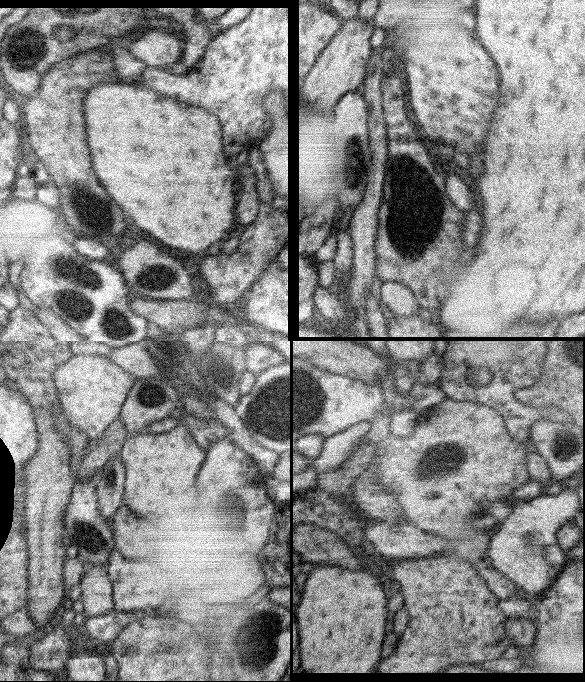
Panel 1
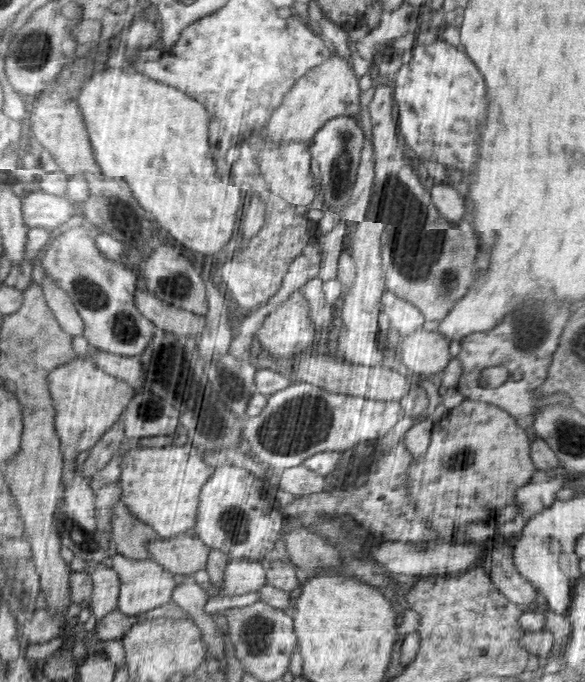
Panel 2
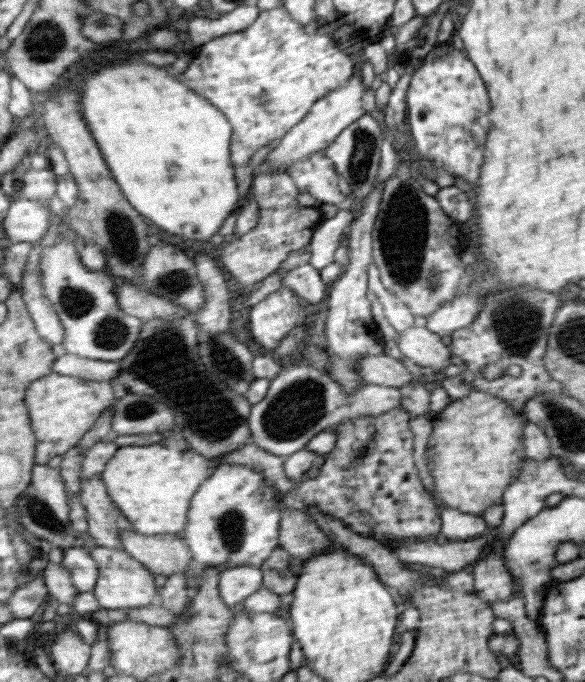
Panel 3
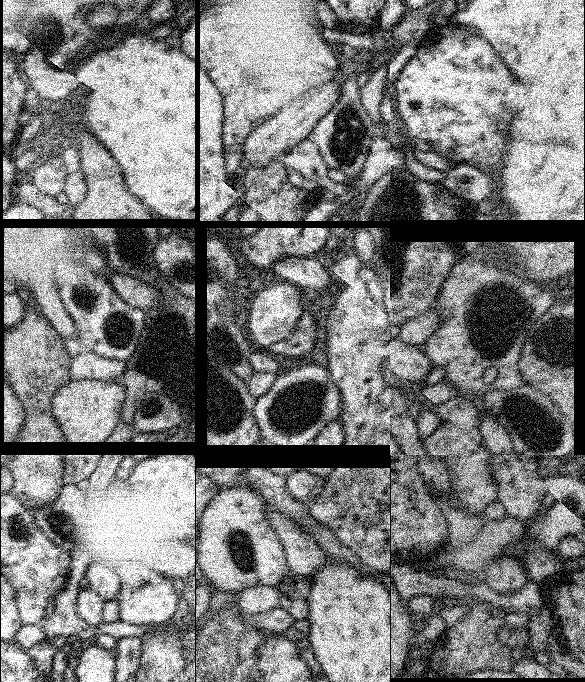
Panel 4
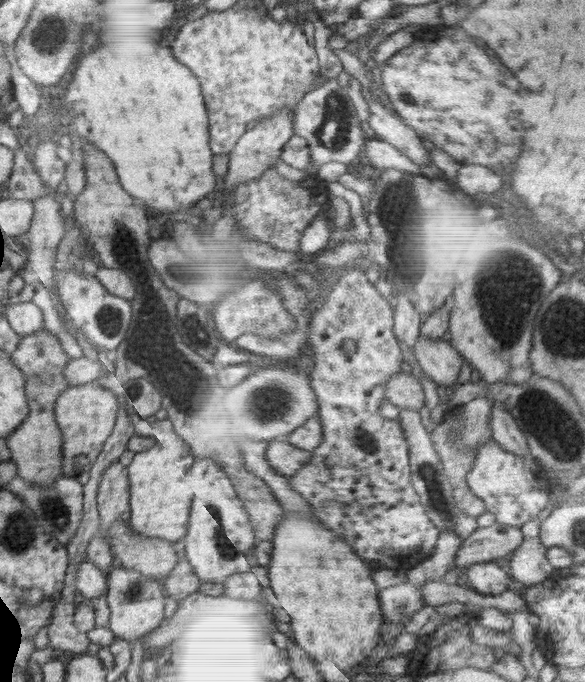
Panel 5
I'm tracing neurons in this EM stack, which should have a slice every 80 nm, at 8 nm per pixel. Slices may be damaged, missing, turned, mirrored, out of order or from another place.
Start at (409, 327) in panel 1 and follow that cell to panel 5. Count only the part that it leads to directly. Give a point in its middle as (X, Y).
(442, 364)

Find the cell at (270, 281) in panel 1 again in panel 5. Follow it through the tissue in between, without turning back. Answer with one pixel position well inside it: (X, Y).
(255, 310)

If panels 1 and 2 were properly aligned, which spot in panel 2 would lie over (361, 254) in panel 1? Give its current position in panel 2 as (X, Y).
(363, 273)

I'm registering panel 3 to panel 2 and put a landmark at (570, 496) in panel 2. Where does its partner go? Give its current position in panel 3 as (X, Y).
(563, 496)

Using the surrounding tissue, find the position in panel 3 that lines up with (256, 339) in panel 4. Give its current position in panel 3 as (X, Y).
(253, 346)

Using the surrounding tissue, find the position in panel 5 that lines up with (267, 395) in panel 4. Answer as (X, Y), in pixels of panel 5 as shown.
(236, 386)

